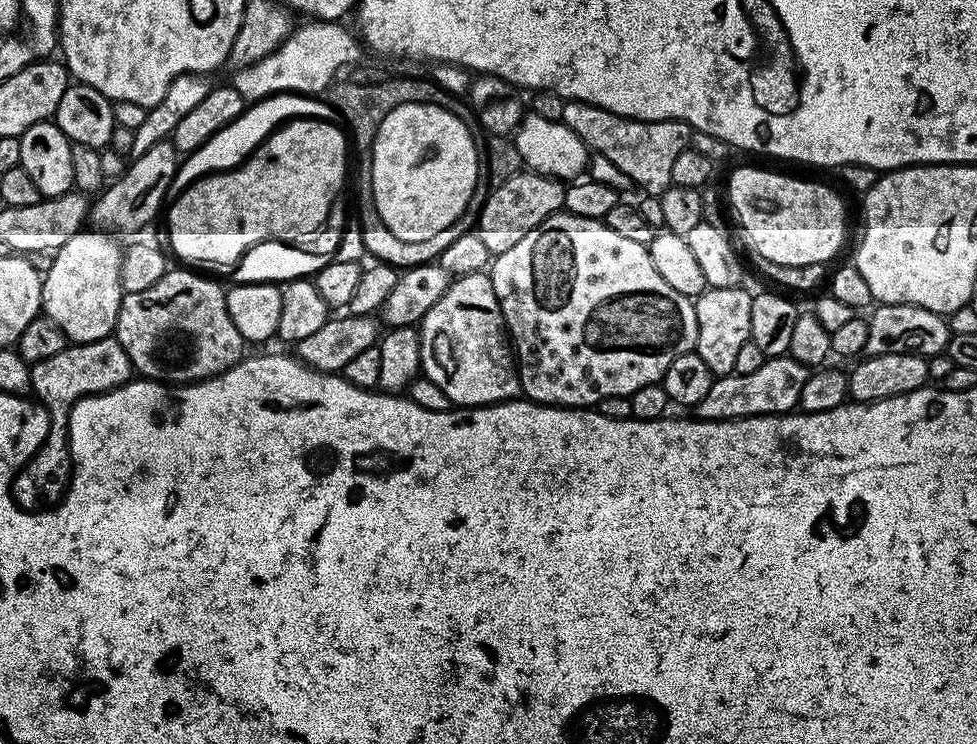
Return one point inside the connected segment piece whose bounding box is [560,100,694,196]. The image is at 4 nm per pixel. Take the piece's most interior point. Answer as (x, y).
(645, 150)

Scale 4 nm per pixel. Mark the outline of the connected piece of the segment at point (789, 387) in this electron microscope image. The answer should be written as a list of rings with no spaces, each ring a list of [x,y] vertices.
[[[770,356],[754,374],[731,372],[729,376],[713,379],[710,391],[702,397],[702,402],[694,406],[694,416],[698,420],[741,420],[751,416],[778,416],[788,414],[800,403],[802,386],[806,386],[809,368],[793,356]]]

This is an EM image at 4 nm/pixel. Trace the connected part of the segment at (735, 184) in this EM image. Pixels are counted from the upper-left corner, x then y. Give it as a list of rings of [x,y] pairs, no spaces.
[[[736,168],[732,172],[732,177],[728,180],[728,196],[726,192],[726,200],[728,203],[728,200],[730,203],[732,203],[732,208],[734,211],[736,211],[736,216],[738,219],[740,219],[740,224],[742,227],[744,227],[744,232],[746,235],[748,235],[748,240],[750,243],[752,243],[752,248],[754,251],[757,252],[757,257],[759,257],[760,260],[769,260],[770,262],[778,262],[778,266],[794,266],[797,268],[798,266],[810,266],[811,264],[823,264],[827,265],[829,263],[828,260],[832,260],[835,258],[836,255],[840,252],[840,247],[844,244],[844,204],[842,201],[840,201],[840,196],[838,193],[835,192],[832,188],[827,188],[824,184],[815,184],[812,180],[799,180],[796,176],[783,176],[780,172],[767,172],[764,168]]]

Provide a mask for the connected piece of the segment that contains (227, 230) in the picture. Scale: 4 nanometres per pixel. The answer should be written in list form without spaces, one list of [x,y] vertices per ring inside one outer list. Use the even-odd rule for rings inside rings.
[[[293,118],[287,123],[285,123],[283,126],[279,127],[276,129],[275,132],[270,133],[265,140],[262,141],[262,143],[256,147],[256,151],[252,153],[251,156],[248,157],[247,160],[244,161],[242,164],[237,164],[235,168],[229,168],[223,172],[213,172],[207,176],[202,176],[200,177],[199,180],[193,182],[189,188],[185,188],[183,192],[179,193],[175,197],[176,201],[173,202],[172,204],[172,209],[169,210],[168,212],[168,240],[170,243],[172,243],[172,252],[171,255],[175,257],[174,255],[177,256],[178,259],[177,261],[180,262],[187,262],[189,265],[192,266],[200,266],[196,264],[228,264],[227,266],[232,266],[235,265],[237,262],[240,261],[240,259],[243,258],[244,253],[246,252],[251,252],[253,248],[256,247],[258,244],[265,243],[269,240],[279,240],[281,242],[298,242],[300,241],[299,239],[302,236],[308,236],[312,233],[314,233],[326,220],[328,216],[328,211],[331,210],[332,208],[332,203],[335,202],[336,200],[336,195],[339,194],[340,191],[343,190],[344,188],[344,175],[347,174],[348,172],[348,148],[350,150],[350,140],[349,137],[346,135],[345,129],[343,128],[344,132],[340,128],[335,128],[335,123],[329,122],[327,120],[318,120],[315,118]]]

